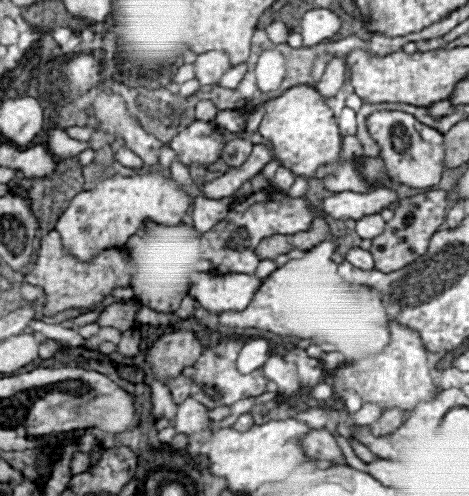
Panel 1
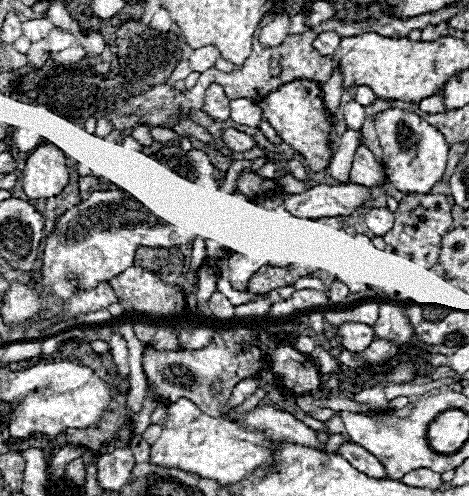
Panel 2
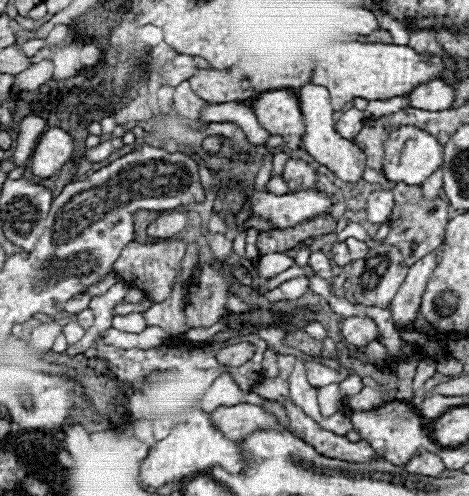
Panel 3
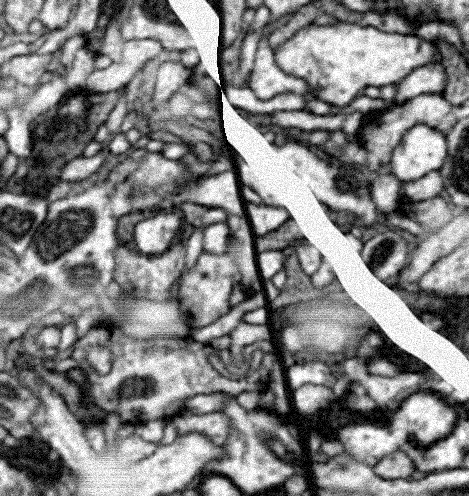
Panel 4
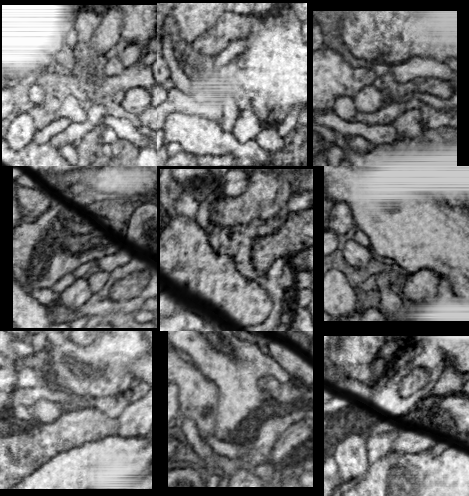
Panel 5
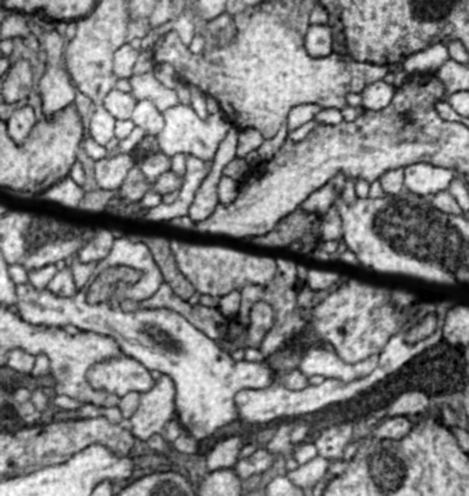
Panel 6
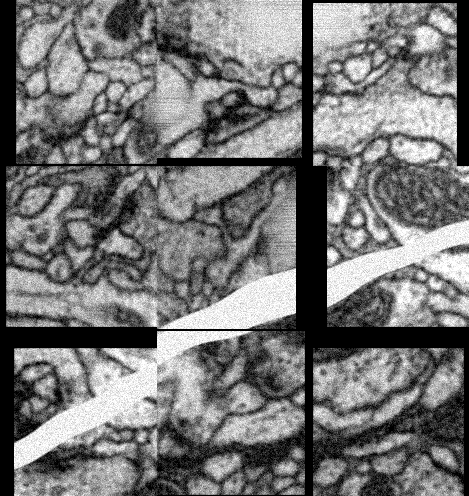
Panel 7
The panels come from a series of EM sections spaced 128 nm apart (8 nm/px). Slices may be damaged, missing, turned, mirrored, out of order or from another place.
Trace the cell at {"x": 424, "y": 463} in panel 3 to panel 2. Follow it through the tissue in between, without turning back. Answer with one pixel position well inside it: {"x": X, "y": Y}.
{"x": 419, "y": 479}

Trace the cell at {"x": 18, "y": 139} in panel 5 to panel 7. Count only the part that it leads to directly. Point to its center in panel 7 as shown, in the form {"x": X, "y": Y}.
{"x": 36, "y": 85}

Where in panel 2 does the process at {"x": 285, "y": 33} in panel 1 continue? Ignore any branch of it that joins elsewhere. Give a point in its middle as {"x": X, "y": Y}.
{"x": 271, "y": 35}

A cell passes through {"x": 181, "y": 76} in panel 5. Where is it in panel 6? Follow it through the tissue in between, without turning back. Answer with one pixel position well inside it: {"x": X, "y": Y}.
{"x": 198, "y": 100}

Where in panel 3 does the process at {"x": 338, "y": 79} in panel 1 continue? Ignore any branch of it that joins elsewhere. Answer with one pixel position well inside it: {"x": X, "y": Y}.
{"x": 324, "y": 145}

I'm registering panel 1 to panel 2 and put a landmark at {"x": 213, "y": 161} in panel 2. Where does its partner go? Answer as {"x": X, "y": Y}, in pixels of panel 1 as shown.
{"x": 203, "y": 169}

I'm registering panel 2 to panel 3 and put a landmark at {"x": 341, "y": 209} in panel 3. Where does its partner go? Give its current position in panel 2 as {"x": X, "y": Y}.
{"x": 348, "y": 209}

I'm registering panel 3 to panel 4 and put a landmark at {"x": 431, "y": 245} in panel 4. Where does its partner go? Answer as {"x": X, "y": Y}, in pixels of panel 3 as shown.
{"x": 434, "y": 250}

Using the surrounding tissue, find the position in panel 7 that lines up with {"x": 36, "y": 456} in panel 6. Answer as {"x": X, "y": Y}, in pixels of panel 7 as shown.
{"x": 52, "y": 490}

